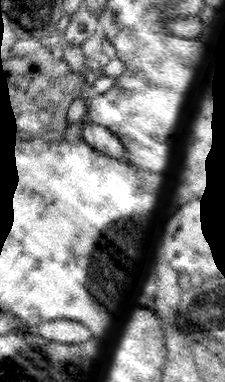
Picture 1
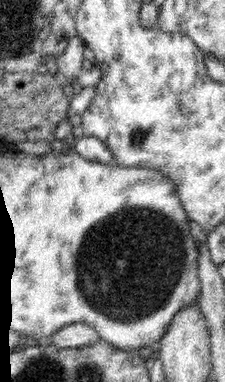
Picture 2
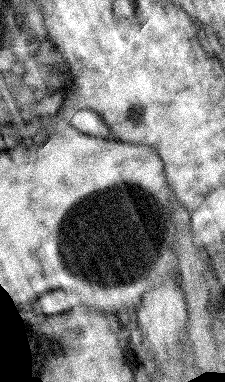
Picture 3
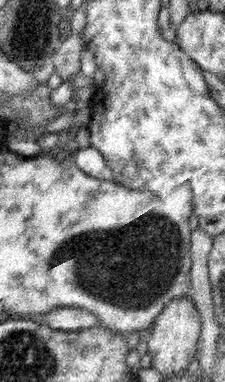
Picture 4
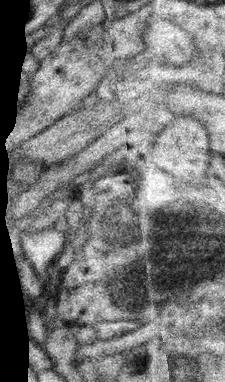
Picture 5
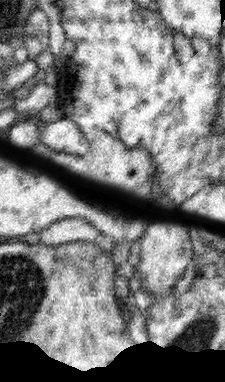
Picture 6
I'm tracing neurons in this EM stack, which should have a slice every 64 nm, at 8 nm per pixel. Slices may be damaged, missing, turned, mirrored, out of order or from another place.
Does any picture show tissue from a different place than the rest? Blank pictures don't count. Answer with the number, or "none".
5

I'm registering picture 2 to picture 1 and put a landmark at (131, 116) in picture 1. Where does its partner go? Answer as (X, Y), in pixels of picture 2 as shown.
(114, 121)

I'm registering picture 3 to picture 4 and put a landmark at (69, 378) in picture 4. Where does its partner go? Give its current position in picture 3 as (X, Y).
(67, 359)

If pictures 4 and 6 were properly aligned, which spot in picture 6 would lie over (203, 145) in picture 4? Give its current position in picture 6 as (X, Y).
(193, 92)

